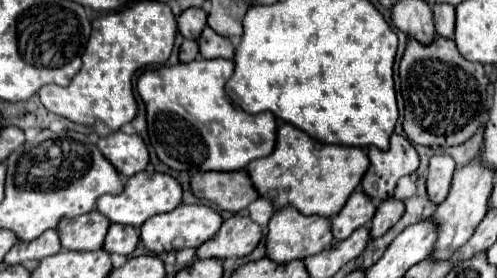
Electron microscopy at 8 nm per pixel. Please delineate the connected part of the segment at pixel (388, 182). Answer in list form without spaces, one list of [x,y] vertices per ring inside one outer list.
[[[392,134],[390,148],[386,152],[378,148],[368,148],[370,166],[362,178],[362,192],[368,194],[376,204],[392,198],[396,182],[412,174],[418,168],[418,152],[400,134]]]

